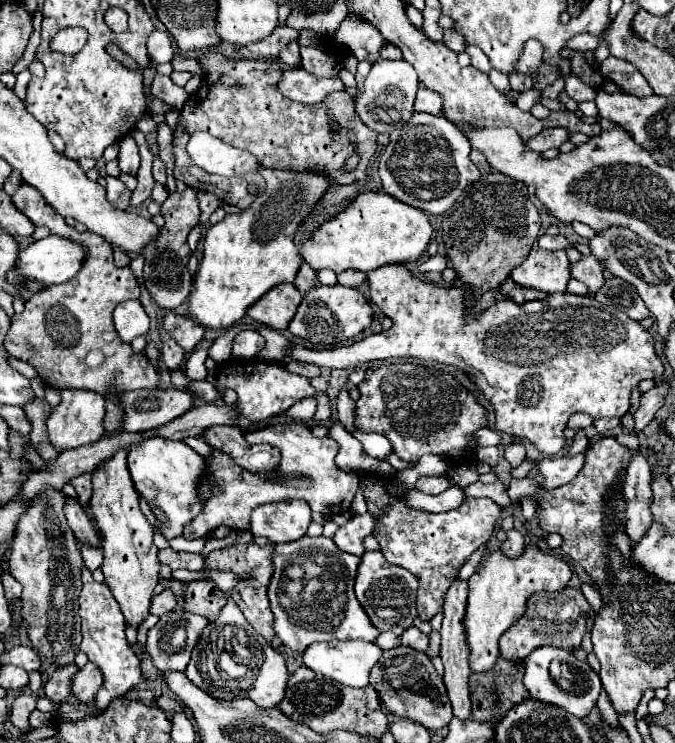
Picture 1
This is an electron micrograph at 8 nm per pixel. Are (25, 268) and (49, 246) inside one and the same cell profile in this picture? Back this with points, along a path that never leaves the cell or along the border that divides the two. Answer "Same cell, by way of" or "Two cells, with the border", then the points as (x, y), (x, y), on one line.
Same cell, by way of (29, 268)

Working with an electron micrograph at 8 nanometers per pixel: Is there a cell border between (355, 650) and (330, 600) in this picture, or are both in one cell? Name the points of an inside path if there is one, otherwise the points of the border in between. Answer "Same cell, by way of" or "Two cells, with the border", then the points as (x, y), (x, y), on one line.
Two cells, with the border (302, 654), (306, 650), (306, 647), (309, 647), (312, 643), (326, 642), (331, 641), (332, 639), (353, 639), (374, 642)

